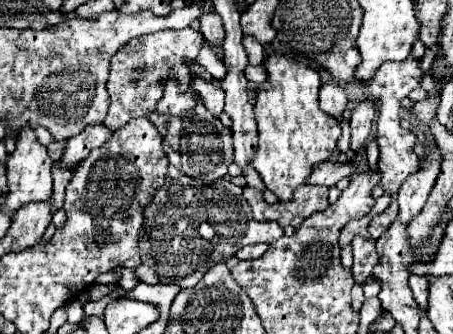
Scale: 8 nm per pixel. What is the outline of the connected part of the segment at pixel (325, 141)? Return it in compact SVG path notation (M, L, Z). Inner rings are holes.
M266 51L264 67L268 71L268 81L258 85L258 99L254 105L258 153L252 167L260 173L266 189L286 203L292 201L294 189L308 181L312 167L328 161L334 153L340 137L340 125L338 119L322 113L318 107L318 71L274 51Z

